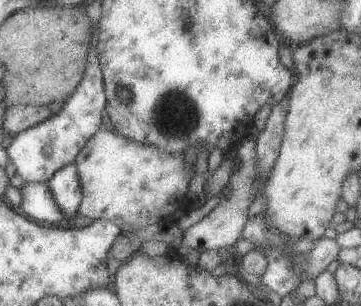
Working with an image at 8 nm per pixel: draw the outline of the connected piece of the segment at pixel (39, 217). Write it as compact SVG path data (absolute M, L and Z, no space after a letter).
M25 183L20 193L22 196L20 208L31 220L57 224L63 219L62 212L59 212L46 183Z

